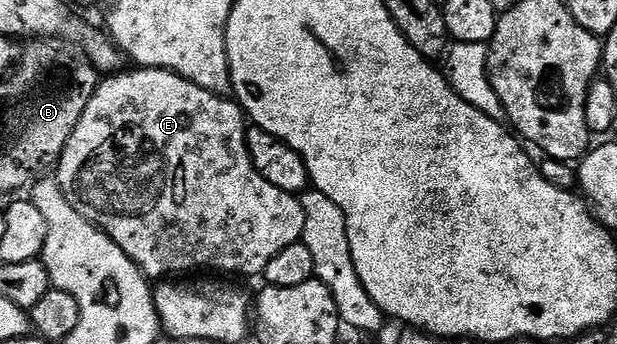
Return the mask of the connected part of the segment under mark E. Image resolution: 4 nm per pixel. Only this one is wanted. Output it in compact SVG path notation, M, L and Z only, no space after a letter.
M132 67L129 73L125 71L117 72L115 75L108 75L101 80L100 86L96 89L96 94L90 99L90 103L86 107L86 111L82 111L82 119L78 119L78 127L74 127L74 131L70 135L70 139L66 143L66 147L62 151L58 162L58 180L60 182L60 190L66 195L66 199L70 203L70 207L74 207L74 211L78 211L78 215L82 215L92 225L102 230L103 233L114 243L118 243L118 247L122 247L122 251L126 251L126 255L136 264L149 279L168 279L173 275L188 275L191 269L221 269L224 273L237 273L240 277L252 277L263 274L266 263L270 263L270 259L274 259L274 255L278 255L278 251L284 251L286 247L293 245L295 241L301 240L304 235L304 208L300 205L300 197L287 193L286 191L278 191L278 187L274 187L274 183L266 183L266 179L262 179L262 175L258 175L258 171L254 167L254 163L250 159L250 151L248 150L248 130L249 122L246 120L246 114L235 100L228 97L220 97L216 93L206 91L206 87L198 87L198 83L190 83L190 79L186 79L182 75L172 73L168 69L141 69Z

